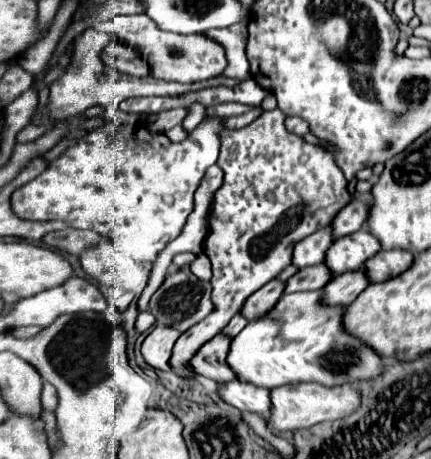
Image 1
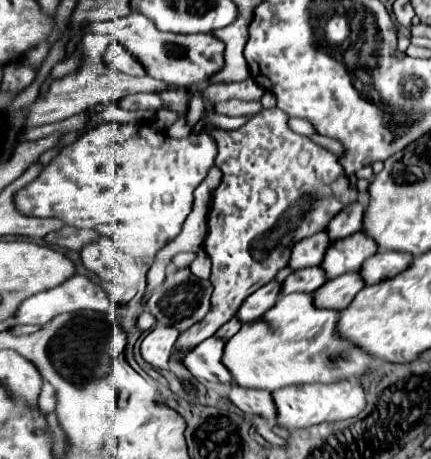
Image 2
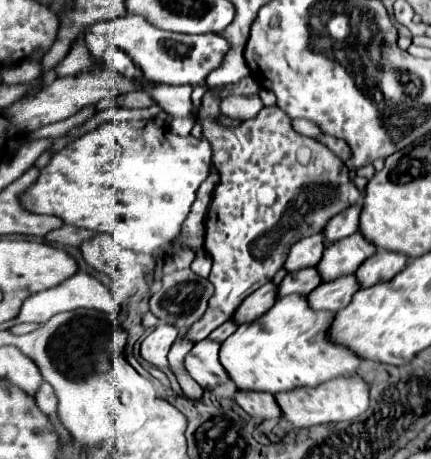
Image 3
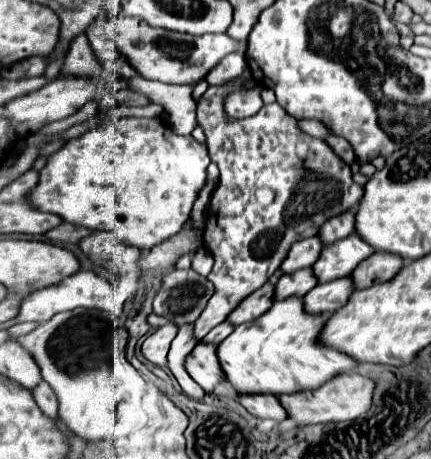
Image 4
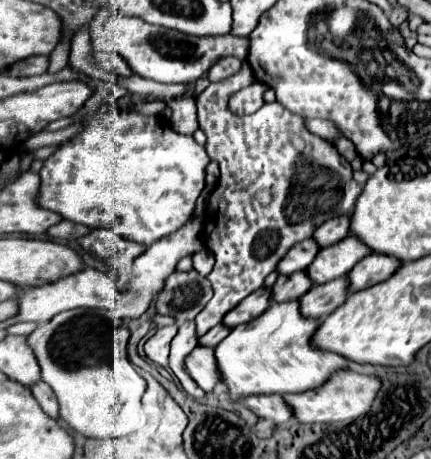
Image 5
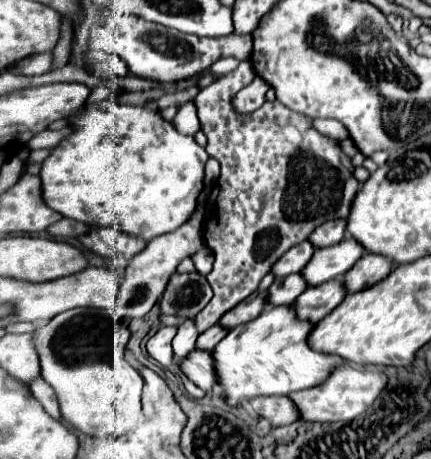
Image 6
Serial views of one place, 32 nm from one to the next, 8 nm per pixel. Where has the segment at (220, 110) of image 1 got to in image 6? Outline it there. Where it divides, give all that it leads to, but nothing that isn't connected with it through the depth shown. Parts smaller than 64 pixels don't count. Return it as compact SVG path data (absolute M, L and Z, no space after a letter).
M254 78L252 84L248 84L246 88L242 88L238 94L236 94L236 110L240 112L252 112L256 108L260 108L264 102L266 102L266 92L270 90L270 84L262 78Z

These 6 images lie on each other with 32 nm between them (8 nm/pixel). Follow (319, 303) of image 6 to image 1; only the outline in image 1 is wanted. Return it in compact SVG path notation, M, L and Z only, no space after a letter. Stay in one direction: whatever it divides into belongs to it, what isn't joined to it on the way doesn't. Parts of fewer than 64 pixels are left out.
M354 270L354 272L344 272L336 278L332 278L324 288L322 288L322 302L328 306L342 306L346 308L354 298L368 286L368 280L364 276L364 270Z

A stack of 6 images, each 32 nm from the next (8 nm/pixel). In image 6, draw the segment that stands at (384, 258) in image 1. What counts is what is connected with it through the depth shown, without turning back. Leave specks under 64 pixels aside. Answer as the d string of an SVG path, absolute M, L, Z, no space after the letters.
M364 254L354 264L354 268L342 276L344 290L346 290L346 294L354 294L364 288L370 288L372 284L380 282L390 270L392 270L392 264L390 264L390 260L384 260L384 256Z

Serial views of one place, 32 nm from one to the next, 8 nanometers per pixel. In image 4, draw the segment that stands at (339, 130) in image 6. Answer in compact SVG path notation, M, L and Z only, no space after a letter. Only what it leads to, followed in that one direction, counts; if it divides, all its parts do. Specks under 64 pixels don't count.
M300 120L300 128L304 132L308 132L310 136L318 136L322 140L332 136L332 132L328 132L328 128L324 128L324 124L320 124L320 120Z

